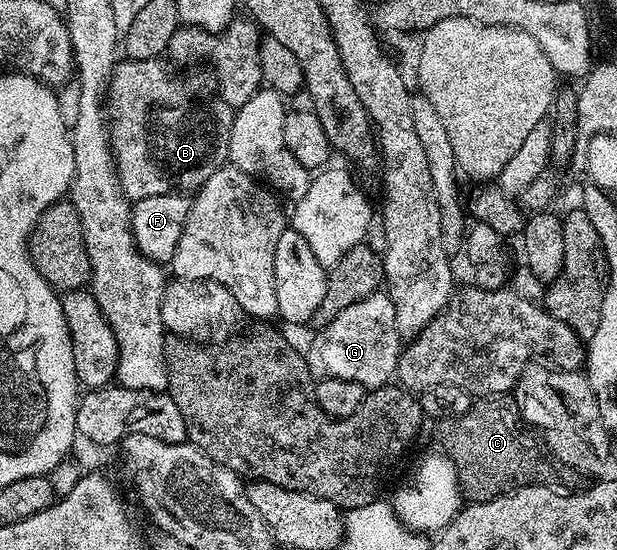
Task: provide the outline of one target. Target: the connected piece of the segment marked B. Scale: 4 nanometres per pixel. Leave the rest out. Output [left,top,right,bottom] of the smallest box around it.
[107,61,235,203]

